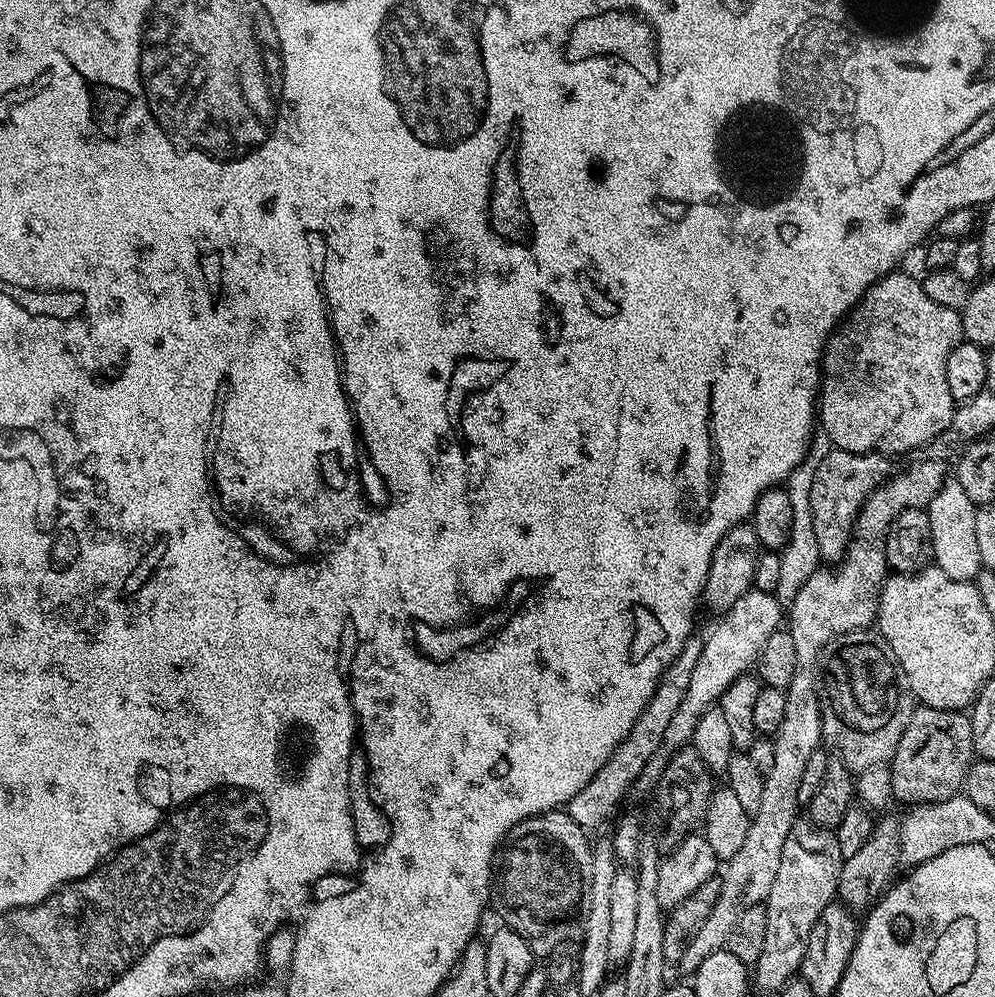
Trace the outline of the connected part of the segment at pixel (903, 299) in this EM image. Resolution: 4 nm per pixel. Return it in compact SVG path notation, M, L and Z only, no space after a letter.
M897 270L889 272L876 284L872 284L866 290L866 294L847 316L837 324L836 329L828 337L828 343L824 346L822 357L822 375L818 389L818 424L822 427L823 435L828 437L828 443L832 448L841 448L847 452L882 452L889 458L897 458L903 452L912 452L915 448L923 449L932 443L933 438L942 434L952 421L952 413L956 411L958 404L950 394L950 385L946 382L946 358L950 358L950 350L958 346L965 339L961 313L950 310L946 306L938 306L926 294L923 283L915 280L908 272Z

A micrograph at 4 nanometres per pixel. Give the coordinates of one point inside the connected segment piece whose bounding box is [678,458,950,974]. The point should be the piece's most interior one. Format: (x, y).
(830, 604)

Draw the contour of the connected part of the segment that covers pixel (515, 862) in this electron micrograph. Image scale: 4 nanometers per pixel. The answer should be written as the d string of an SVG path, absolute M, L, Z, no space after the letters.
M553 810L551 812L543 812L537 816L526 818L522 823L514 825L508 831L508 835L504 837L501 845L496 850L494 857L494 867L492 869L492 887L490 889L490 908L500 915L499 923L505 928L513 928L518 934L522 934L522 938L526 938L526 942L530 946L533 957L547 958L555 947L560 944L573 941L581 935L584 919L588 916L590 910L590 886L592 885L592 853L593 845L588 845L589 833L582 826L578 826L578 822L574 822L574 818L568 816L567 811Z

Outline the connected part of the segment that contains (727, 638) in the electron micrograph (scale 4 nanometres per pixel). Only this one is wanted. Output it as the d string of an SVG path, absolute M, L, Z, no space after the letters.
M753 590L742 594L742 598L738 598L738 602L734 602L734 606L717 619L720 621L713 626L712 633L704 636L702 658L698 658L698 666L694 666L690 686L686 686L686 698L682 698L682 706L678 706L674 718L670 718L664 739L665 753L671 754L685 747L691 741L694 726L698 726L698 718L702 718L702 714L719 701L730 682L745 675L755 665L770 634L781 631L780 611L782 605L773 593Z

